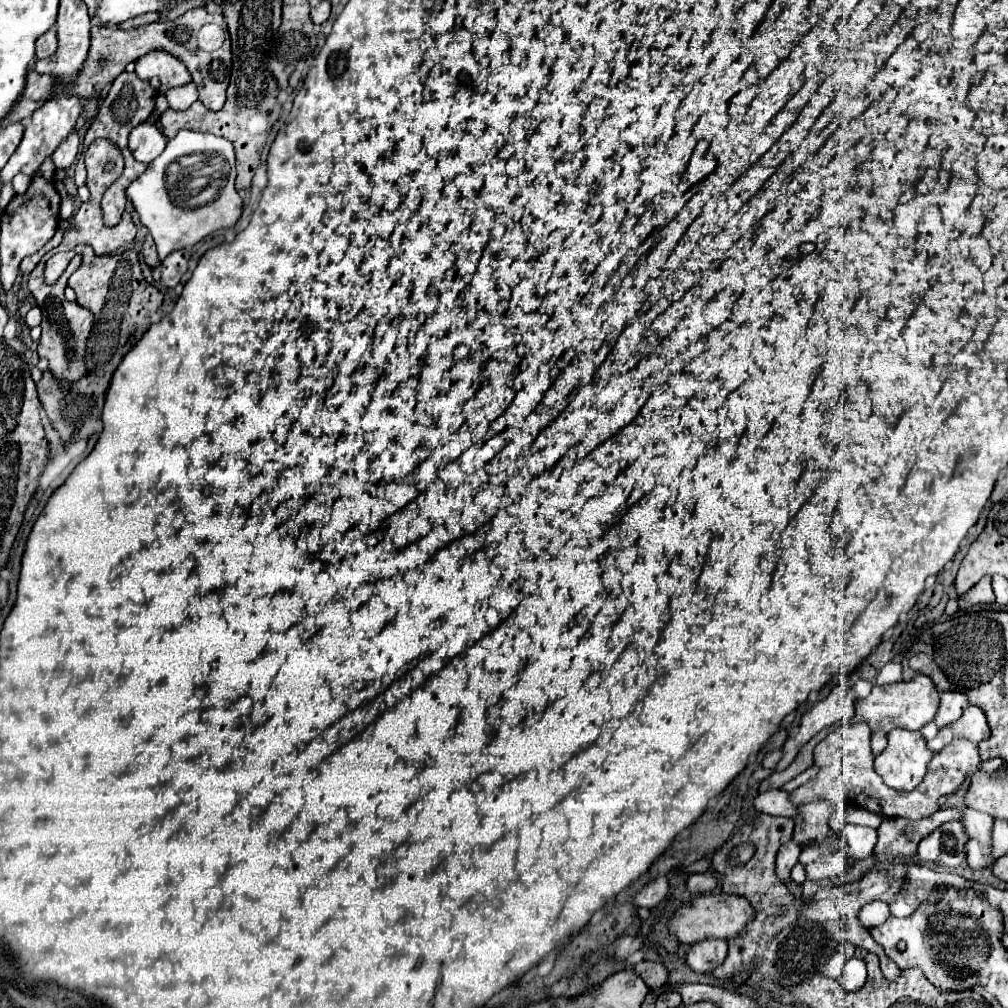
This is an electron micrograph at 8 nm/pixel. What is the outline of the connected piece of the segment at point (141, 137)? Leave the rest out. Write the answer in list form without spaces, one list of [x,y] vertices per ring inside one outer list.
[[[146,121],[138,127],[134,127],[134,131],[130,133],[128,147],[138,161],[150,163],[164,151],[166,143],[168,143],[168,139],[164,137],[164,133],[156,125]]]

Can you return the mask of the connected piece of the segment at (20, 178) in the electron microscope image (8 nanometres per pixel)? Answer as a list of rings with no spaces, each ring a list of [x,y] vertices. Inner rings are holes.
[[[18,173],[12,180],[12,186],[16,194],[24,194],[31,183],[31,177]]]

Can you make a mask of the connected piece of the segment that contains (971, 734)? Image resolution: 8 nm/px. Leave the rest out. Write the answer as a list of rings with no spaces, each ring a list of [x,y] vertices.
[[[970,705],[958,721],[954,721],[952,725],[942,727],[938,731],[938,735],[932,741],[928,741],[928,747],[934,753],[938,753],[938,751],[942,751],[946,745],[950,745],[956,739],[968,739],[968,741],[978,745],[986,737],[990,737],[990,725],[988,725],[986,713],[982,709]]]

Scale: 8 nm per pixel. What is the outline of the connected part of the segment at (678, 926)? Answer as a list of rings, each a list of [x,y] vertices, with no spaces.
[[[712,891],[706,895],[698,895],[692,899],[690,905],[684,905],[676,911],[674,919],[670,921],[670,931],[676,935],[676,939],[680,943],[698,943],[704,939],[722,939],[722,941],[730,941],[736,939],[740,935],[746,933],[748,925],[754,921],[754,907],[750,905],[750,901],[746,901],[744,897],[738,895],[726,895],[722,891]]]

